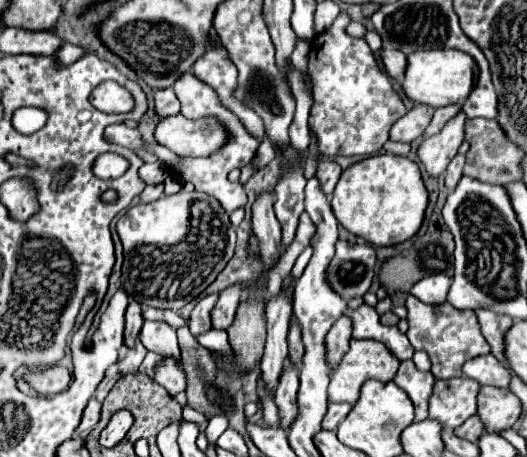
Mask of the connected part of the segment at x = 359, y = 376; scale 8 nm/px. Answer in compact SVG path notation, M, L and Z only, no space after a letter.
M352 339L350 351L344 355L344 359L338 363L330 377L328 385L328 401L332 403L356 403L360 395L360 385L368 379L376 381L392 381L396 371L398 371L400 361L392 355L392 351L374 339Z

